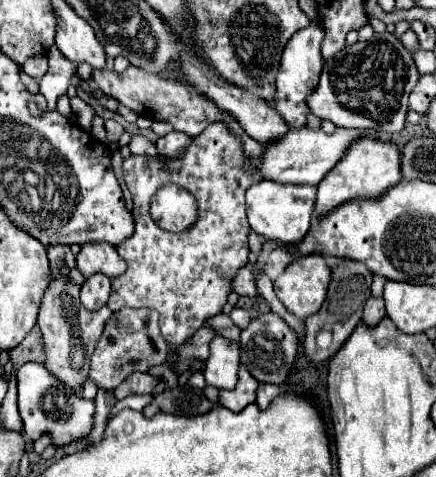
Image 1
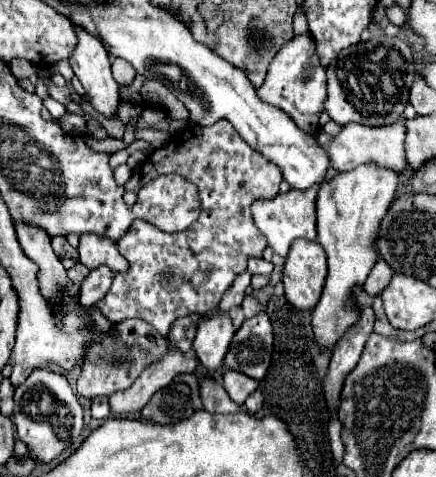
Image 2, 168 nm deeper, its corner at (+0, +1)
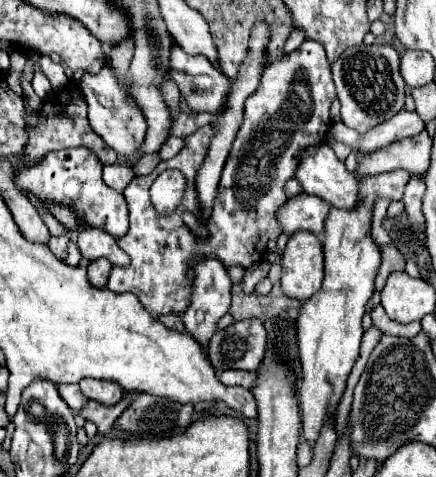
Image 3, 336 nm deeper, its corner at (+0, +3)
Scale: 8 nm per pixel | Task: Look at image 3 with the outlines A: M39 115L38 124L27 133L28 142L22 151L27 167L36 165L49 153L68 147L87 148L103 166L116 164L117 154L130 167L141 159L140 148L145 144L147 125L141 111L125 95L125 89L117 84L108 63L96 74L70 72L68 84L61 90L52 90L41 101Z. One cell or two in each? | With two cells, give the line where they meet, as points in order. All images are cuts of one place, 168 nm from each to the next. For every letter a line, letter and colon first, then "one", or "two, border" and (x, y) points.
A: two, border (83, 73), (80, 86), (86, 103), (87, 121), (91, 129), (117, 153)

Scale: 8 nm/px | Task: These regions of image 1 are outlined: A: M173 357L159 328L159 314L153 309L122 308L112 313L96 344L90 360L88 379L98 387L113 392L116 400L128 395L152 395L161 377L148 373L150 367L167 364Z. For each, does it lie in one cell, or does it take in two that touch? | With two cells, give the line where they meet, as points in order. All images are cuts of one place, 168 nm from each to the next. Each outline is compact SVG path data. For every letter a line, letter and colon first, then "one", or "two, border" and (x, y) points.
A: two, border (147, 372), (132, 372), (113, 391)

